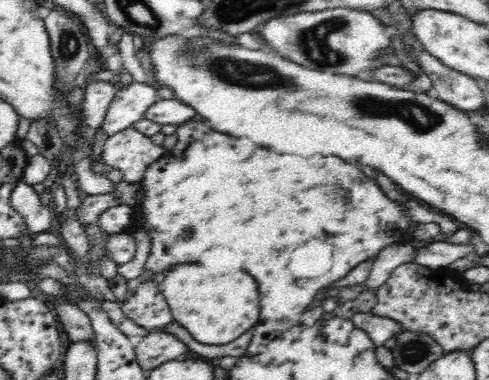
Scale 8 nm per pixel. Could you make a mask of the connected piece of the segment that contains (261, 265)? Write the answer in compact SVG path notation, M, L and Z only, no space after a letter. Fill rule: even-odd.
M199 118L191 119L179 125L175 133L178 140L175 146L165 154L161 156L159 160L153 162L153 164L147 167L144 172L144 177L141 183L145 185L145 202L139 204L137 210L135 210L135 216L133 216L133 223L139 221L139 223L145 223L151 228L151 235L153 240L151 242L151 257L146 260L145 264L145 276L155 275L157 273L164 273L173 266L173 262L189 262L189 258L193 258L193 262L201 262L205 266L205 274L207 278L211 280L211 284L243 284L243 274L249 270L249 274L253 274L261 286L261 314L259 314L258 322L253 326L253 340L251 340L251 346L248 346L247 353L249 355L259 354L261 350L265 350L265 346L269 344L274 338L280 337L286 331L298 325L299 318L307 306L309 306L315 295L322 289L325 289L329 284L341 280L341 278L347 276L353 268L360 265L369 265L380 254L379 250L391 246L391 244L403 244L407 240L413 240L411 236L405 238L405 234L413 234L413 230L421 224L431 224L436 222L441 228L441 238L451 239L455 236L461 226L455 218L451 218L451 215L445 216L443 212L435 212L435 210L429 210L425 208L421 202L417 200L407 200L407 202L399 202L399 200L393 200L389 198L381 186L371 180L363 170L359 170L355 164L349 164L347 160L343 158L337 158L337 156L323 156L323 154L315 154L311 158L301 158L301 156L291 156L291 154L281 154L281 152L275 152L271 148L265 148L265 146L259 146L251 140L241 140L241 138L235 138L235 136L229 136L225 132L217 132L213 130L209 124L205 122L199 122ZM191 228L193 234L197 236L179 236L179 234L185 234L183 230Z

